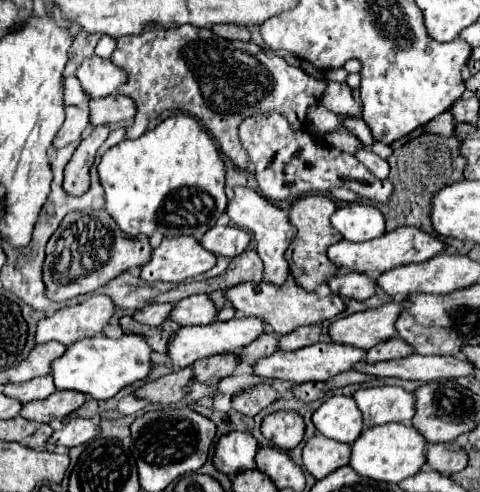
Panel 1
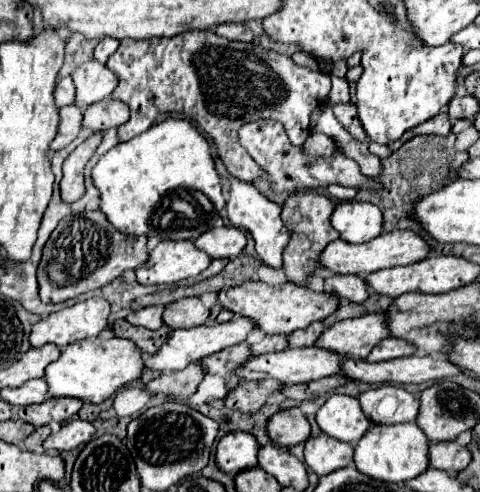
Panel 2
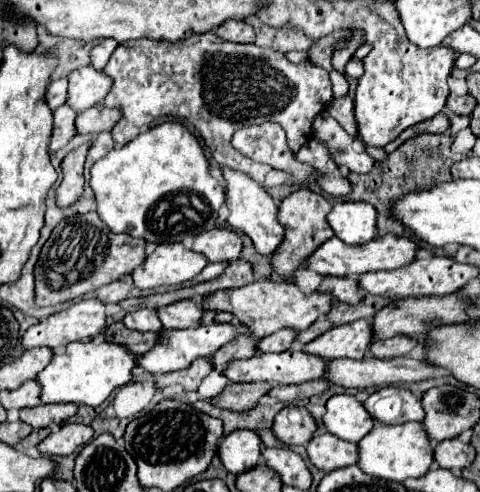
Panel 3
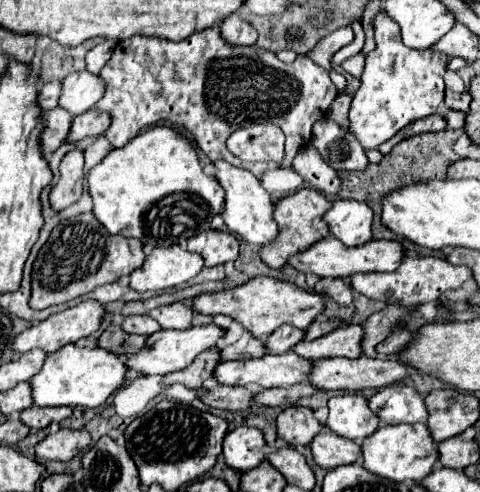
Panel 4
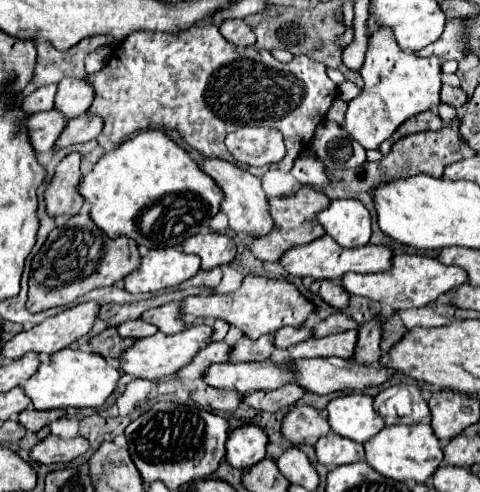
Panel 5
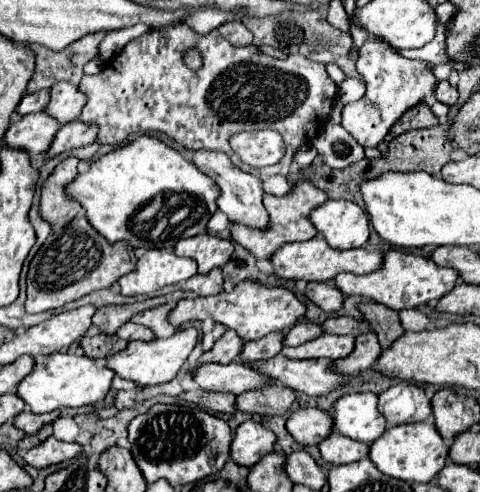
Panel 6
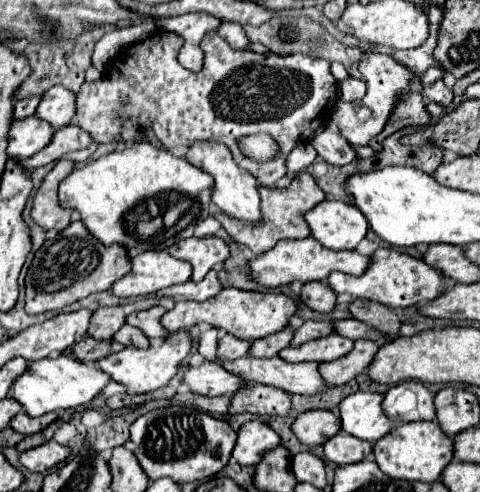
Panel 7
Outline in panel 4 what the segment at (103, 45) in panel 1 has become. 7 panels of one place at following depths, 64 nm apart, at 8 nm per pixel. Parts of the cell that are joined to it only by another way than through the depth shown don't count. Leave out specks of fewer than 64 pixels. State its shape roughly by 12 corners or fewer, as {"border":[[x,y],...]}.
{"border":[[104,40],[86,54],[86,70],[98,74],[116,42]]}

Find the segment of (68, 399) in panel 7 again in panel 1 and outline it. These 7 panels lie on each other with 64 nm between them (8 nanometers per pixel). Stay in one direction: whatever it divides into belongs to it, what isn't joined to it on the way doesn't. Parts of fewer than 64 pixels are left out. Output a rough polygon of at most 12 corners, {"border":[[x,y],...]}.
{"border":[[94,336],[52,362],[56,390],[108,400],[152,370],[142,336]]}

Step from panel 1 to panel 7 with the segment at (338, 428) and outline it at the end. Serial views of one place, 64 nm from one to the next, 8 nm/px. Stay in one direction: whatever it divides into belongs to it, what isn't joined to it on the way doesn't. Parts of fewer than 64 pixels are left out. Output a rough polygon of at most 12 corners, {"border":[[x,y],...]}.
{"border":[[382,394],[340,402],[342,430],[376,442],[392,430]]}

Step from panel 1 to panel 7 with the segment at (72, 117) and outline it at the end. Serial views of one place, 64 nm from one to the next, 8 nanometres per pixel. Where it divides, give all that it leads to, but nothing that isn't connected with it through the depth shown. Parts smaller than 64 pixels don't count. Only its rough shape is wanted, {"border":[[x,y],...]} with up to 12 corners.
{"border":[[30,116],[14,120],[8,158],[24,160],[48,146],[54,130]]}

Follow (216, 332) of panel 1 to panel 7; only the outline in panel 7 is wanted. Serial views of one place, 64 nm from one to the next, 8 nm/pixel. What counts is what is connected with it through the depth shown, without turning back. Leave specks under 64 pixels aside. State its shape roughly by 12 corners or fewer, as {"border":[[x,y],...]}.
{"border":[[190,336],[124,348],[98,360],[130,396],[166,386],[190,352]]}

